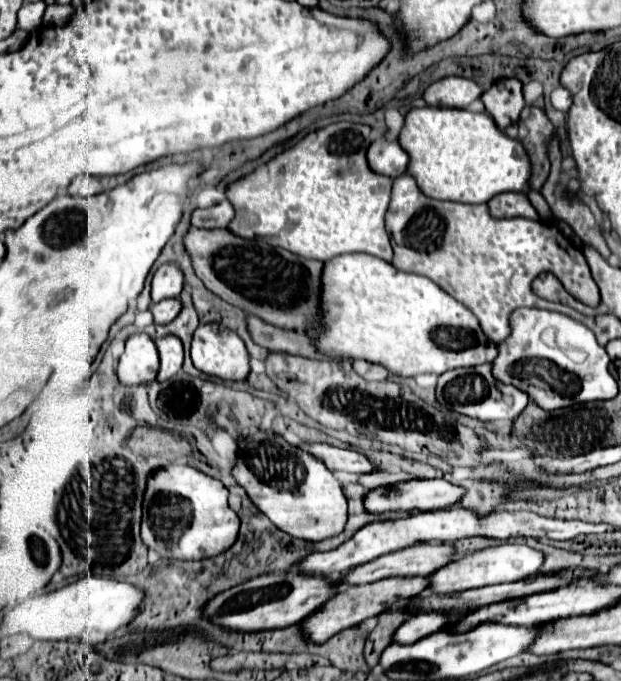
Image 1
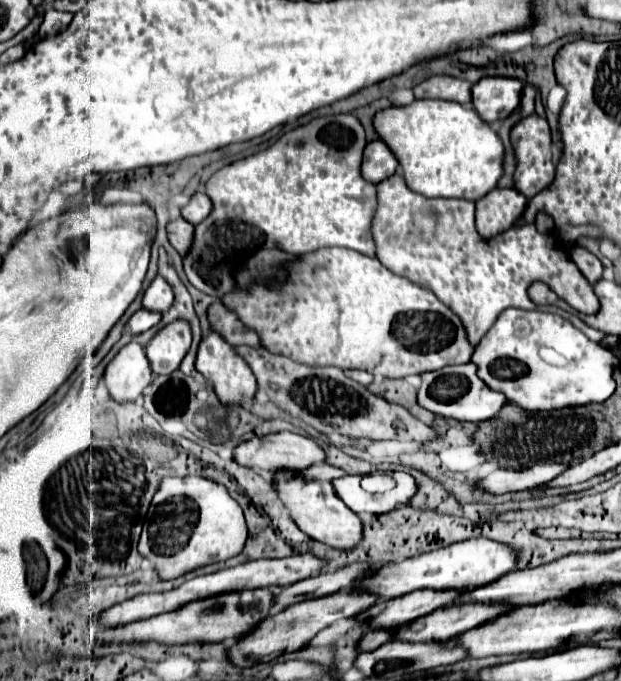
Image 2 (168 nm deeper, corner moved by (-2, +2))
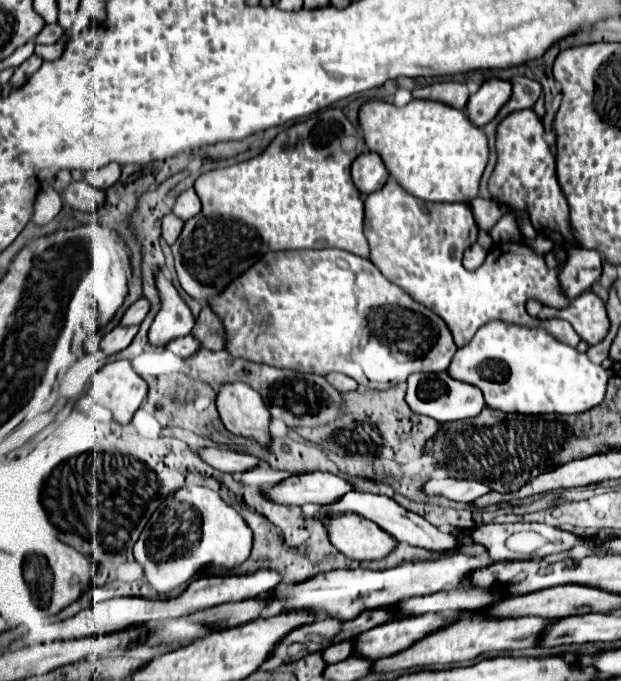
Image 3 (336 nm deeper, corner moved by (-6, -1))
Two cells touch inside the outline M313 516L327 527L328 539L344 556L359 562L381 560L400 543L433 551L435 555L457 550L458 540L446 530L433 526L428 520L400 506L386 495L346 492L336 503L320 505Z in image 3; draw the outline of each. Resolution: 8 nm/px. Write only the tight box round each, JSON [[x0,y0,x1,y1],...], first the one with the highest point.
[[313,491,458,555],[325,514,399,561]]

